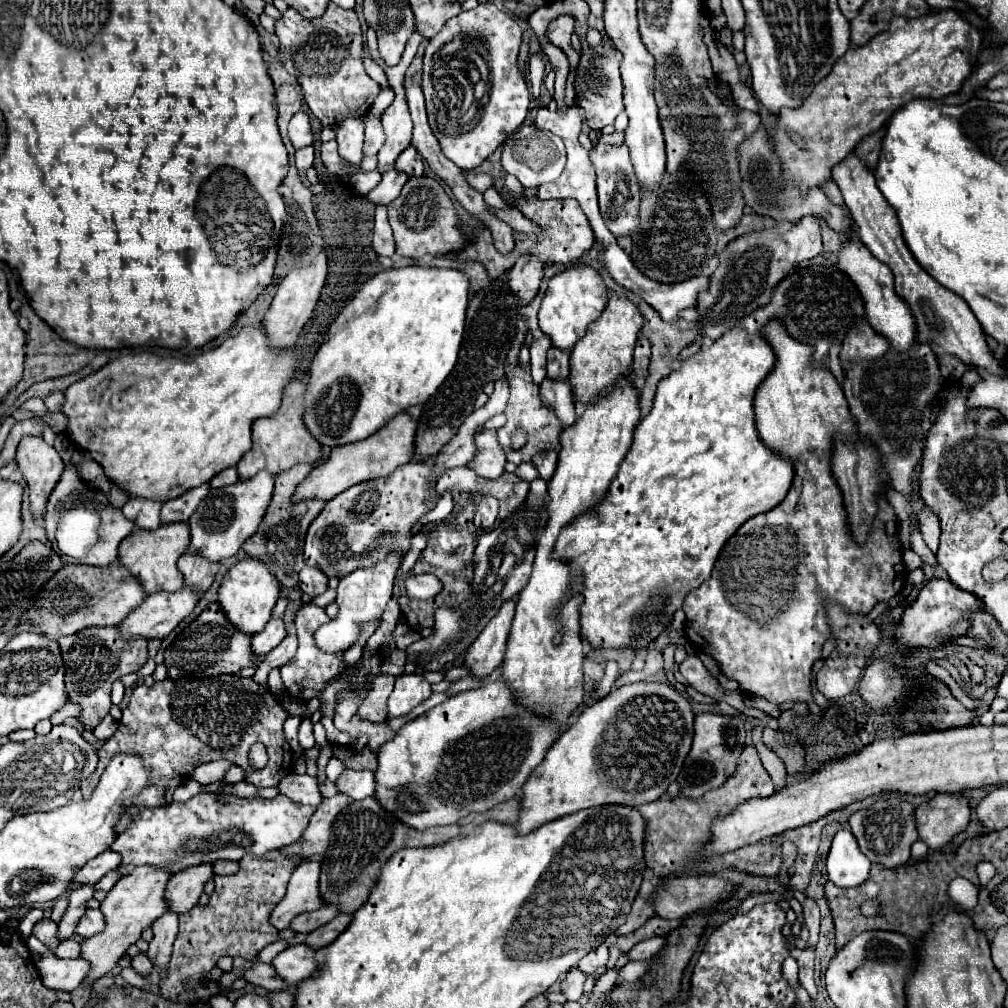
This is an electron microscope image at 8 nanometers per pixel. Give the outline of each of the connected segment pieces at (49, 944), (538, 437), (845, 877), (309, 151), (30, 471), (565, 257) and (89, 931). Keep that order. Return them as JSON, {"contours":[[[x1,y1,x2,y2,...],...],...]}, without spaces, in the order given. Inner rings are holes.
{"contours":[[[41,919,39,923,35,923,33,935,49,949,49,953,53,953,55,947,61,943,61,941,57,941,57,937,55,937,55,935,57,935,57,923,51,921,51,919]],[[505,363,505,371,507,371,507,377,509,377,511,397,509,397,509,403,507,403,507,409,505,409,507,423,501,429,497,429,497,435,499,435,501,447,507,453,507,461,511,461,515,465,521,465,521,463,529,463,533,459,533,455,537,455,541,451,553,451,559,445,559,423,555,423,555,417,551,415,551,411,547,411,547,407,543,407,543,403,537,395,539,387,535,383,531,383,529,369,521,369,519,363,513,369,509,369,507,363],[517,431,525,431,525,435,527,435,527,443,521,449,511,447,511,439]],[[851,829,837,831,827,857,829,881,837,887,857,887,869,879,869,869,871,861,861,853]],[[303,147,303,149,297,149,297,151,295,151,297,169,299,169,299,171,305,171,305,169,309,169,309,167,313,165,313,155,315,155,313,147]],[[25,435,21,439,15,461,29,485,31,511,35,517,39,517,45,511,45,503,61,477,63,461,51,443,37,435]],[[537,197,531,199,519,199,517,201,519,211,535,221,537,225,543,227,543,235,525,235,525,233,515,233,515,255,519,251,531,251,531,247,539,247,539,255,543,255,545,261,551,263,573,263,577,261,585,251,589,251,595,245,595,235,593,229,585,217,585,213,579,209,575,199,563,199,563,201,541,201]],[[87,909,87,915,83,915,83,919,79,921,75,933,89,939,93,935,97,935,99,931,105,929,105,919,103,919,103,913,99,909]]]}

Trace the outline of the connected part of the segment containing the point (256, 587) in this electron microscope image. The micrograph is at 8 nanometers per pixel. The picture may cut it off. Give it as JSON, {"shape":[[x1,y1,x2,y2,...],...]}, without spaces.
{"shape":[[247,557,247,559,241,559,237,565,233,565,227,571,227,575,219,587,217,601,221,603,221,607,225,607,227,619,231,619,241,631,255,635,255,633,263,631,263,627,271,619,271,613,275,609,279,593,281,593,281,583,267,569,267,565,255,557]]}

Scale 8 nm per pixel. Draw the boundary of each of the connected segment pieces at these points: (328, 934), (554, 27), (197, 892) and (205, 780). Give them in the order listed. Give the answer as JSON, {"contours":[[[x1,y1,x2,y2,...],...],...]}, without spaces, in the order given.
{"contours":[[[339,913,339,915,337,915,333,921,329,921,327,925,323,925,323,927,311,931,309,937,307,937,307,941,305,941,305,945,313,947,313,949,327,947,329,943,333,943,333,941,335,941,335,939,337,939,337,937,339,937,347,927,349,927,351,919,353,919,351,913,349,913,349,915]],[[561,15,557,19,551,21,549,29,547,29,547,37,549,41,563,49,565,55,569,57,569,63,573,69,577,69,579,65,579,53,573,51,573,45,571,45,571,35,573,35,573,27,575,27,575,17,573,15]],[[211,863,191,865,179,873,173,873,167,885,167,897,171,899,169,909,179,911,179,913,189,911,199,901,205,883,211,879,213,879]],[[215,761,215,763,199,765,199,767,195,767,195,771,193,771,193,779,199,781,201,785,209,785,209,783,221,781,223,775,229,771,231,765,233,765,231,761]]]}

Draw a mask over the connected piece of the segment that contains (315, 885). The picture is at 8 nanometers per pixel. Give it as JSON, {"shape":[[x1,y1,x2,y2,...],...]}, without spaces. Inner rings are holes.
{"shape":[[303,861,291,875,287,895,279,901,275,911,271,913,271,925,277,929,285,929,299,913,315,911,325,905,319,893,319,873,321,865,317,861]]}

